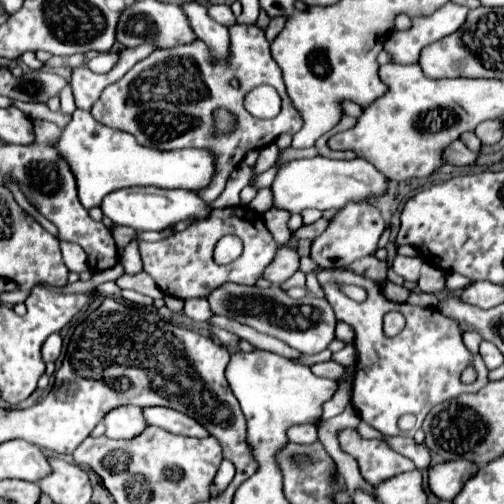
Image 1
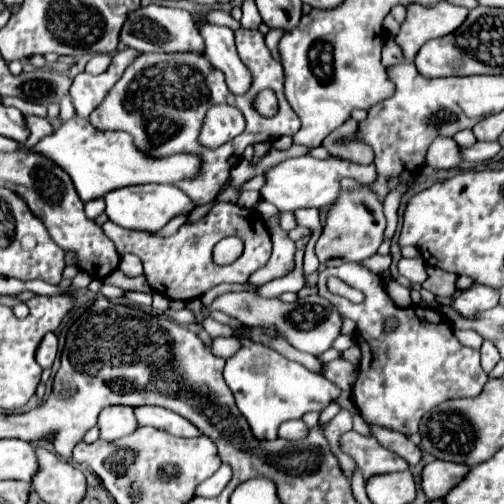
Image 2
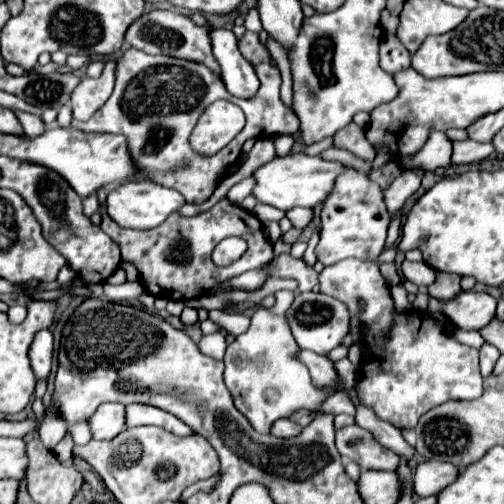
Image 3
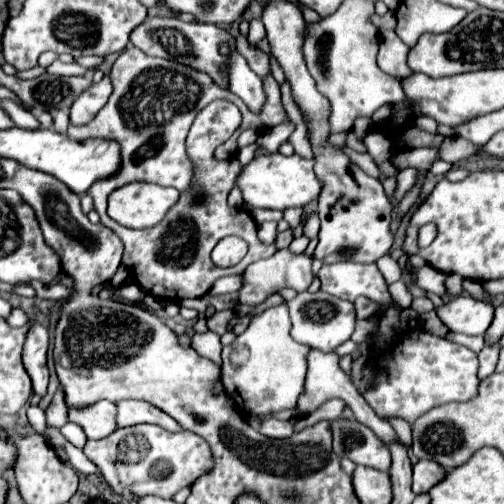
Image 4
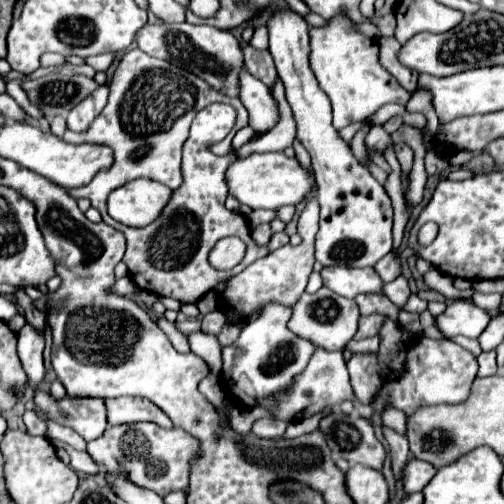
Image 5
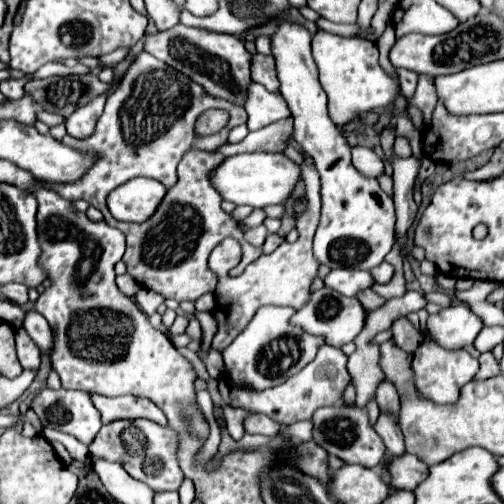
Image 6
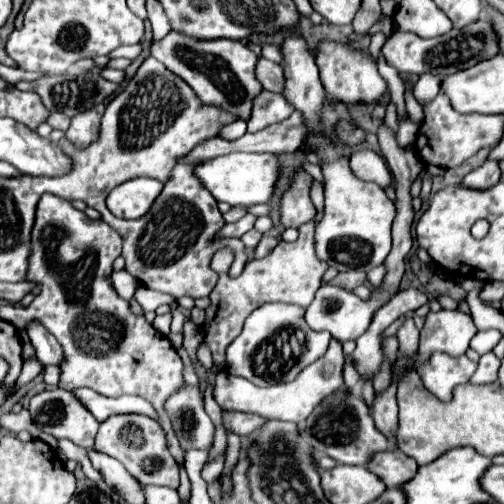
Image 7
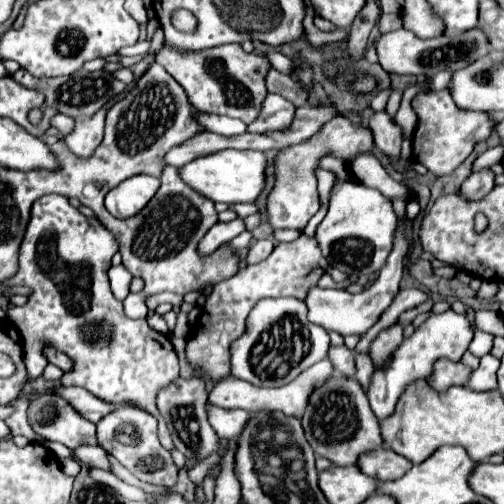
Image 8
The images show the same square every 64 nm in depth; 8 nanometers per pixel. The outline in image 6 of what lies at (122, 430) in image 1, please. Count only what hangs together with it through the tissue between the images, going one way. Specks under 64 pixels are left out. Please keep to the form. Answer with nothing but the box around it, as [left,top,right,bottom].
[30,388,102,446]

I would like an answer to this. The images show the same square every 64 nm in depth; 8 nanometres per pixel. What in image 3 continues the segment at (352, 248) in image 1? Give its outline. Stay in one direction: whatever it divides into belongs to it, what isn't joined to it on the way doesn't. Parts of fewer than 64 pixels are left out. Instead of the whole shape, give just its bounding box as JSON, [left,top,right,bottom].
[316,166,390,266]

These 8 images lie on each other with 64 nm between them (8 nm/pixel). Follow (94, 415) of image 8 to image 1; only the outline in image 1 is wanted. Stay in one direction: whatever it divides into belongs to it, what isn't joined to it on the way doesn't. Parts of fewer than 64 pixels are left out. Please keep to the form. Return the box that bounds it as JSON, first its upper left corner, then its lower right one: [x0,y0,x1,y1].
[144,408,208,438]

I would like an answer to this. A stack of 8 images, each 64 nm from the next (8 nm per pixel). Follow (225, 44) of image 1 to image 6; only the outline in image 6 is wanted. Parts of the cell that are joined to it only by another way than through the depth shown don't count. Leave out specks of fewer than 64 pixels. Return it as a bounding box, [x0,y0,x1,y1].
[246,84,288,130]

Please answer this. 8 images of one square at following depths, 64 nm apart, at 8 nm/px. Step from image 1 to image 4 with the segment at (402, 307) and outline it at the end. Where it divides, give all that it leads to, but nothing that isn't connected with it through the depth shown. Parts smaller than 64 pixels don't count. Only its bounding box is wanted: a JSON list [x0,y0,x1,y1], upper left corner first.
[318,260,478,424]

